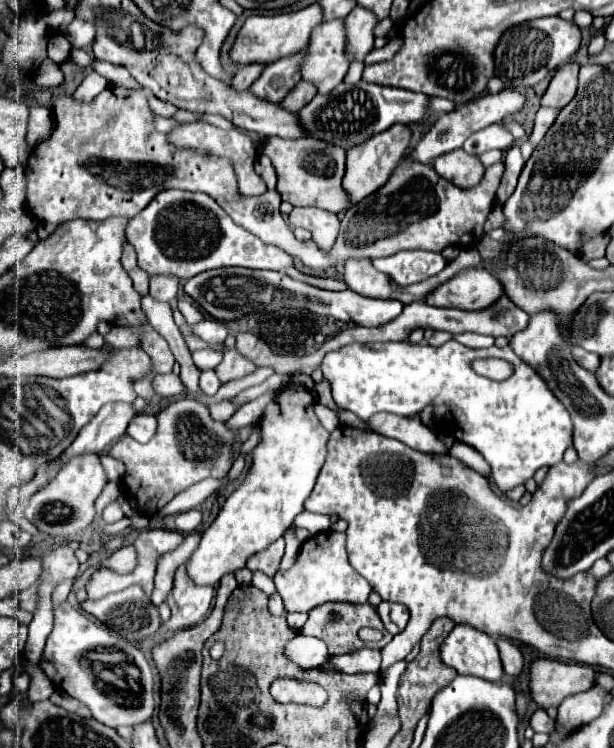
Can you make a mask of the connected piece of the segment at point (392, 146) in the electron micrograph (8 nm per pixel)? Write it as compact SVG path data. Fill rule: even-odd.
M396 123L396 125L392 125L392 129L372 137L364 145L348 149L348 153L346 153L346 173L344 173L342 185L344 185L344 191L350 197L350 203L362 201L364 197L374 193L376 189L380 189L388 181L390 173L400 163L404 149L408 147L408 141L410 141L410 129L402 123Z

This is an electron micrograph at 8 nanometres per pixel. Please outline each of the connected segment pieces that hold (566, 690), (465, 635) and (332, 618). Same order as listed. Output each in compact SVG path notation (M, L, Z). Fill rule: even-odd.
M536 659L530 665L530 691L536 697L568 697L592 687L592 667L584 663L564 663Z
M456 625L444 639L440 657L460 675L476 675L488 681L500 681L504 675L496 637L472 625Z
M324 603L324 605L318 605L316 609L310 611L310 617L308 617L308 621L306 621L306 625L302 627L300 633L302 633L302 635L314 635L314 637L326 641L330 655L352 653L352 651L362 649L364 645L368 645L368 647L372 647L372 649L382 649L386 643L392 641L392 635L384 629L384 625L382 625L382 621L380 621L380 617L378 617L376 607L372 607L370 603L362 603L362 605L352 605L352 603ZM362 627L378 629L378 631L384 633L384 637L382 637L378 643L364 643L364 641L358 637L358 631L360 631Z

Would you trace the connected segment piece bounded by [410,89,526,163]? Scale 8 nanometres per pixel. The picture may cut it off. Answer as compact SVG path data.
M504 89L504 91L494 93L494 95L486 93L476 101L464 103L458 109L454 109L450 113L444 113L444 115L440 115L436 119L434 127L424 135L424 139L412 151L410 159L420 161L420 163L430 163L432 159L436 159L436 157L440 157L440 155L444 155L448 151L460 149L462 143L468 139L468 135L472 135L474 131L484 129L486 125L492 125L492 123L498 123L498 121L504 121L504 119L512 117L514 113L518 113L524 107L524 103L526 103L524 93L518 93L518 91L512 91L512 89Z

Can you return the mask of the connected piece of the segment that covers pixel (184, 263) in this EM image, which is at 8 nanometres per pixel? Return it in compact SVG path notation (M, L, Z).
M162 191L144 213L130 219L126 239L138 253L138 267L150 277L156 273L174 275L182 281L216 267L248 267L286 271L294 261L276 245L260 241L232 221L232 217L206 193Z

